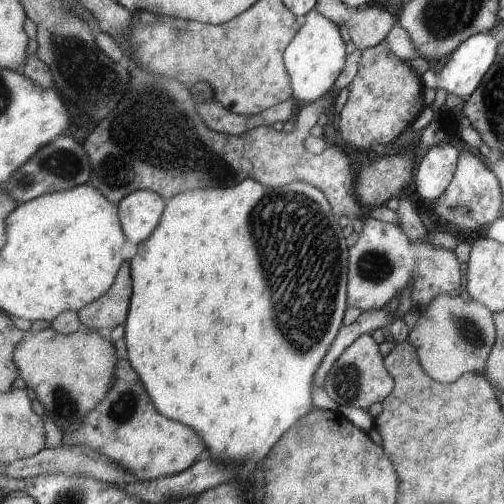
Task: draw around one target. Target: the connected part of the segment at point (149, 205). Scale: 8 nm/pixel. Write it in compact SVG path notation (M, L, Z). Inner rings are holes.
M136 189L127 194L119 204L126 238L138 244L156 230L166 206L164 197L148 189Z

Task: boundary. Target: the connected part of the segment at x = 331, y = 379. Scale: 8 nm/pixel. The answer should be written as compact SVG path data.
M371 333L359 336L345 351L341 351L327 374L324 390L338 406L353 406L354 408L367 410L372 405L382 403L390 393L396 388L396 382L388 371L384 368L378 344L374 342Z

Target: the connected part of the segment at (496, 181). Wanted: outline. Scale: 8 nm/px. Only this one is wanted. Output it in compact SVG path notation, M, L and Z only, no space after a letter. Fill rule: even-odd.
M464 150L460 152L460 160L457 161L457 172L450 181L449 188L434 201L432 212L462 230L477 226L488 226L497 220L502 210L502 192L500 192L500 179L491 168L474 156L472 152Z

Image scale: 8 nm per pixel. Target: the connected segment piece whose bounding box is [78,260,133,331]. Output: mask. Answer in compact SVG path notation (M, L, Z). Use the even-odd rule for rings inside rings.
M126 260L112 289L92 305L85 306L78 314L82 327L92 331L100 328L116 328L126 323L132 302L133 277L131 262Z

